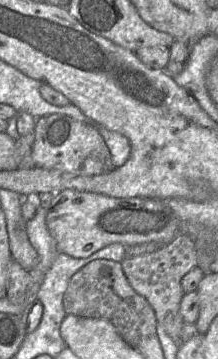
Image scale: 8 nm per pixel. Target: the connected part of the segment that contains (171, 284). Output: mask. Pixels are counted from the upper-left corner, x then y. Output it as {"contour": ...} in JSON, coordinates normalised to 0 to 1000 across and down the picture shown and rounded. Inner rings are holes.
{"contour":[[[817,657],[780,680],[739,685],[711,702],[578,716],[555,738],[606,802],[697,852],[720,897],[752,911],[798,950],[826,955],[826,928],[844,897],[826,872],[826,844],[849,819],[830,799],[830,780],[904,741],[894,680],[876,660]]]}

